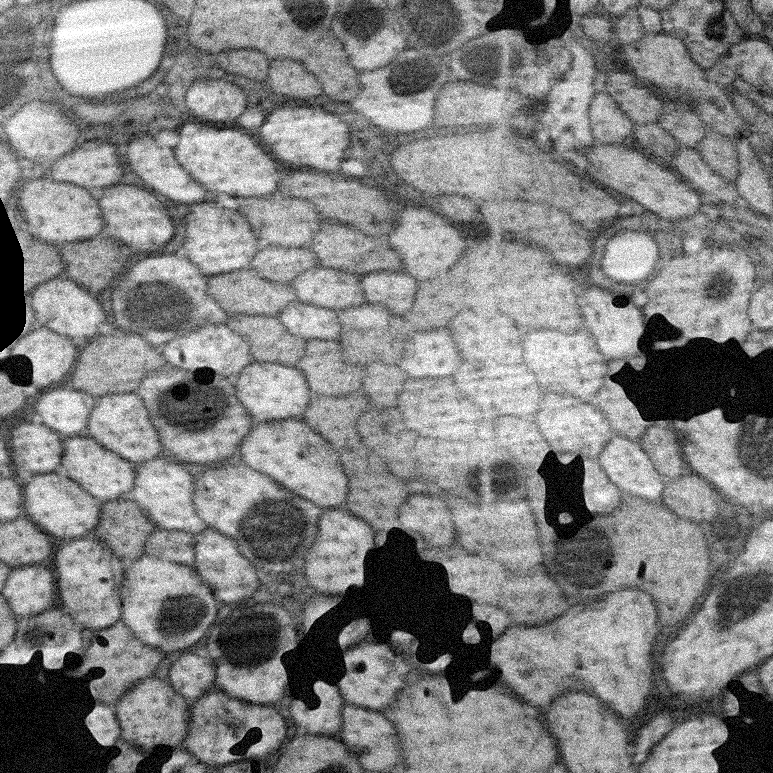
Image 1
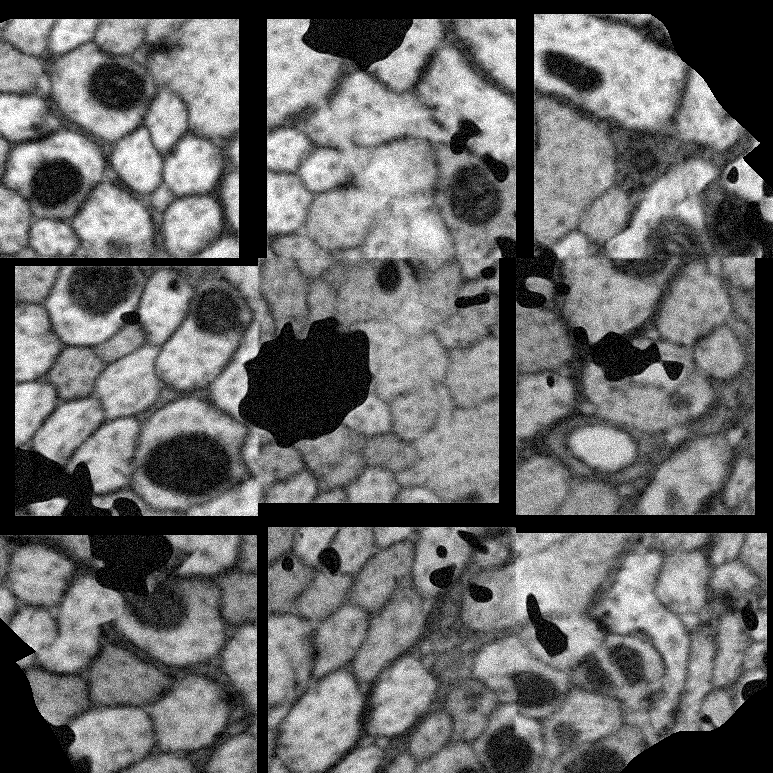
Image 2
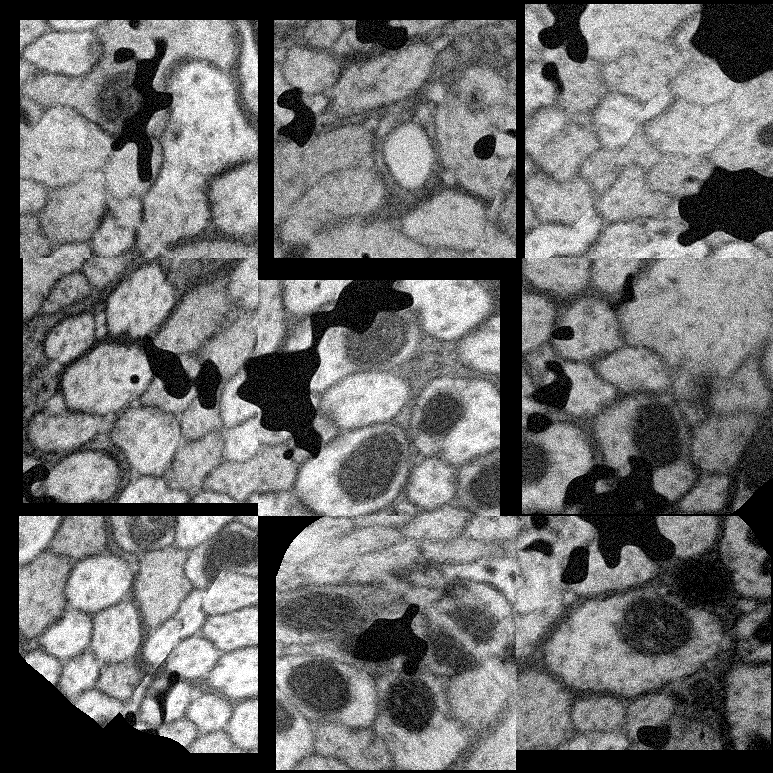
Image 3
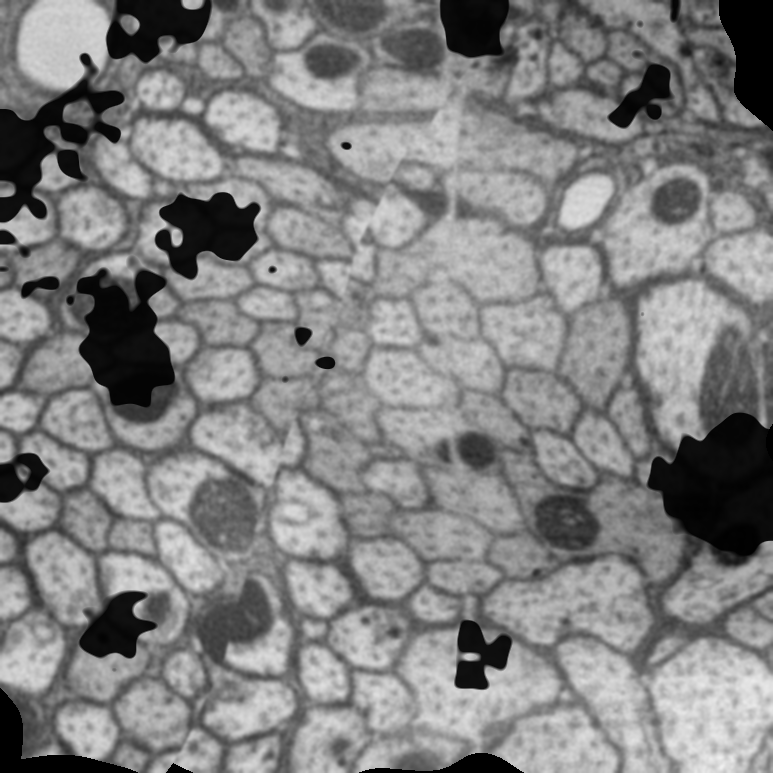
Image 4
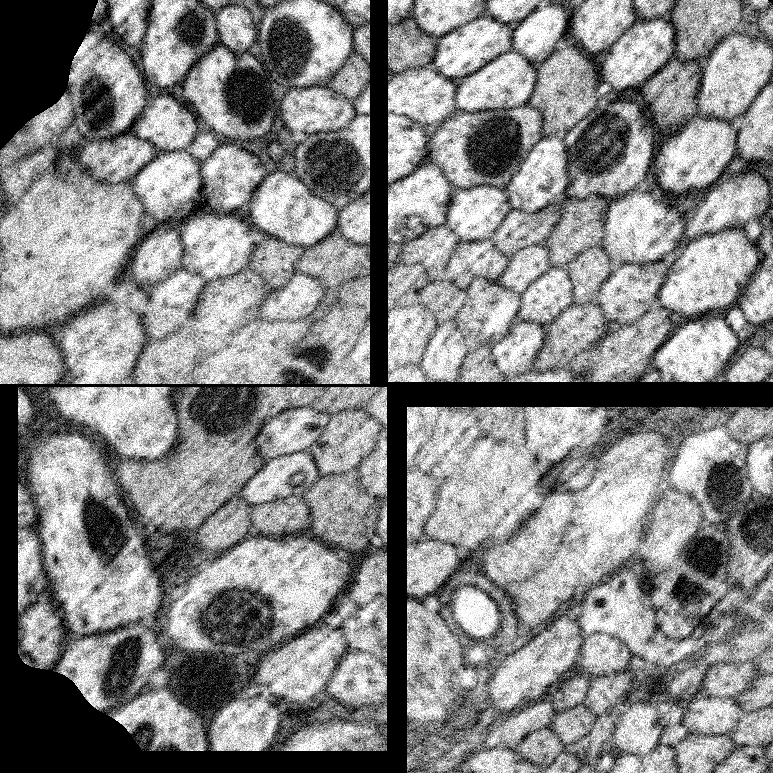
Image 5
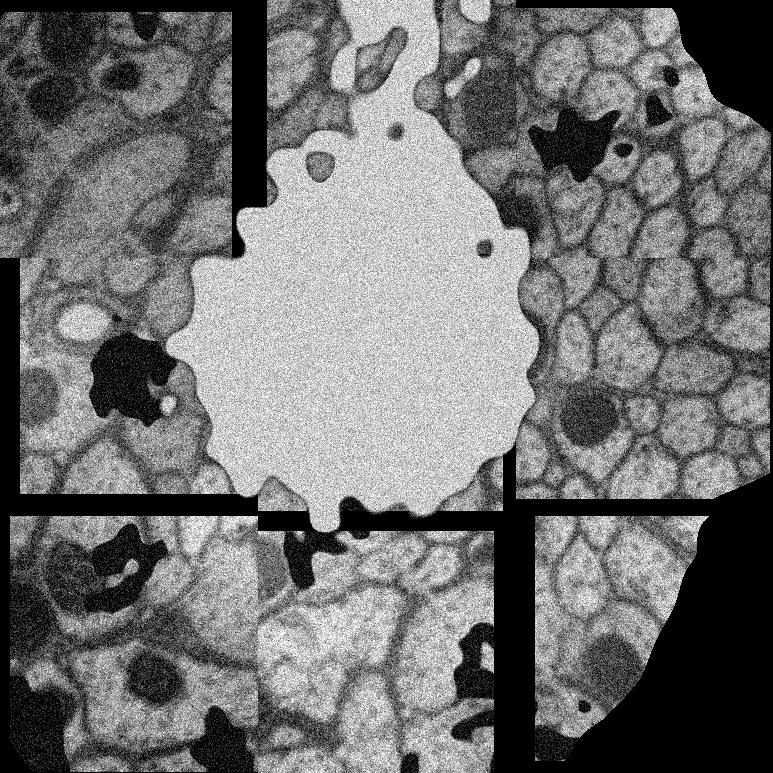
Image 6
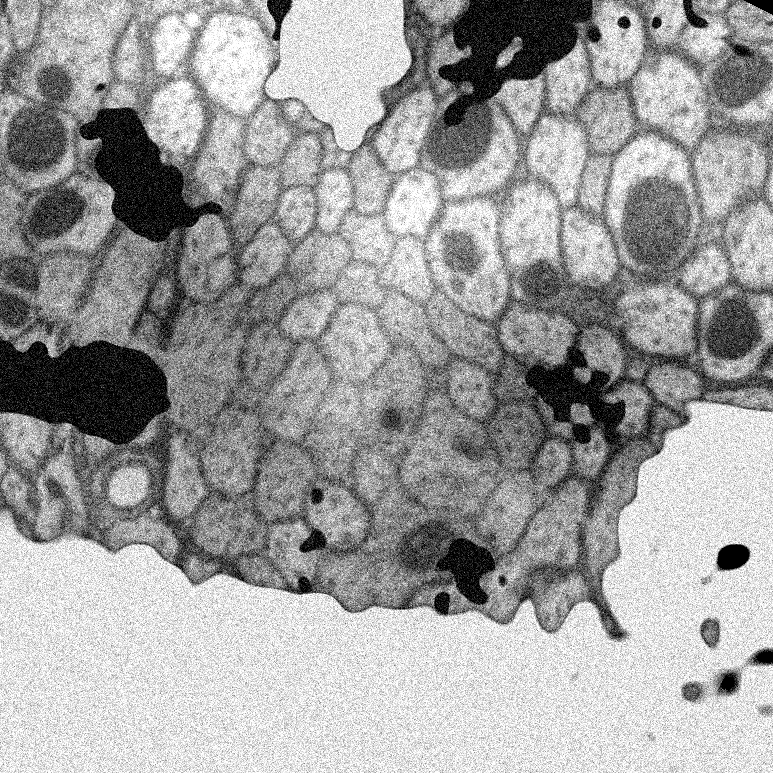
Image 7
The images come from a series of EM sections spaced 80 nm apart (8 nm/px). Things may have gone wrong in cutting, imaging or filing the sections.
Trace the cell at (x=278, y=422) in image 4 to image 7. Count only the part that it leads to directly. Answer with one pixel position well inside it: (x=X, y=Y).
(x=408, y=272)

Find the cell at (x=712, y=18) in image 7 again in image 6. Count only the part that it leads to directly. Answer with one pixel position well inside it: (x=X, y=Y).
(x=723, y=275)

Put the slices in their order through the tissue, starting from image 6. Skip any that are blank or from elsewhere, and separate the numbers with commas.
6, 4, 1, 5, 3, 2, 7

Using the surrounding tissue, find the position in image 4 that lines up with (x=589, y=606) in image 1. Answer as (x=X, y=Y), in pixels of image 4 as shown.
(x=574, y=563)

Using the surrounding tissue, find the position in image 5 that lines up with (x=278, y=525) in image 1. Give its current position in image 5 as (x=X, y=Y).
(x=336, y=174)

